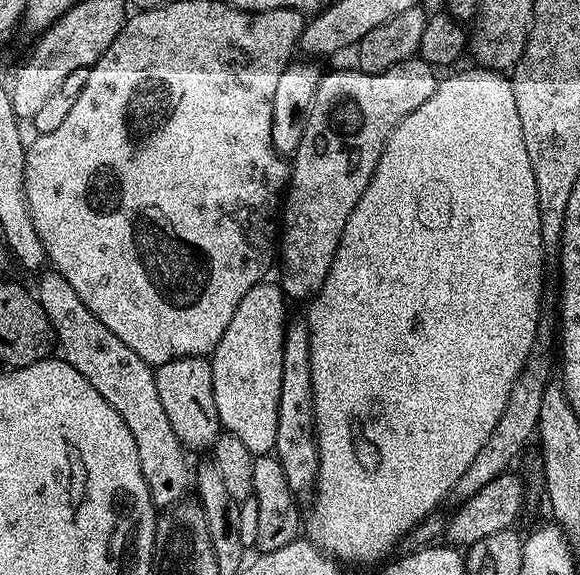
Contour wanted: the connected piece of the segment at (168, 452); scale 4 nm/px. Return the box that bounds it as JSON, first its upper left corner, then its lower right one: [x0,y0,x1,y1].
[35,270,191,509]

